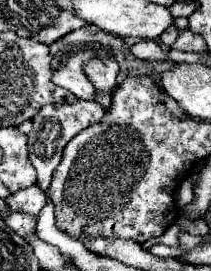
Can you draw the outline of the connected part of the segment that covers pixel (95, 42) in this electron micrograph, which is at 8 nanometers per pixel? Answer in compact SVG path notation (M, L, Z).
M88 24L80 30L74 30L70 34L66 34L64 38L56 40L54 44L50 44L52 50L52 66L54 66L54 76L52 82L56 82L58 86L70 90L72 94L76 94L80 100L94 100L96 96L96 88L92 86L92 82L88 80L88 76L82 70L82 60L90 60L92 56L100 56L100 58L108 58L108 56L116 56L116 52L120 52L124 48L124 40L112 34L106 34L102 30L98 30L94 24Z

